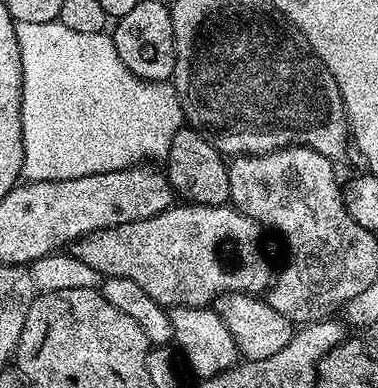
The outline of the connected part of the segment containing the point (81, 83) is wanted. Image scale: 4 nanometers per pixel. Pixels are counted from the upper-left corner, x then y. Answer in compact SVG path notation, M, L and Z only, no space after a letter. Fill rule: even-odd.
M51 20L50 22L16 22L16 37L18 38L18 50L22 62L20 113L22 114L22 146L24 147L22 176L25 181L82 178L90 174L102 174L103 172L130 168L134 164L152 158L148 156L167 157L174 134L185 123L184 111L180 105L180 99L176 97L176 89L172 87L171 83L163 80L143 80L135 76L126 66L126 62L122 62L122 58L118 58L118 50L114 46L111 35L104 32L78 34L78 30L70 30L70 26L62 26L59 20Z

